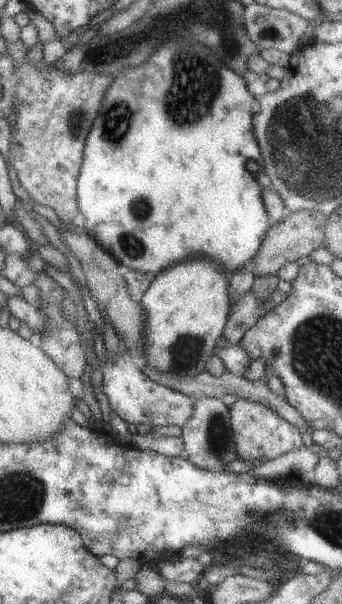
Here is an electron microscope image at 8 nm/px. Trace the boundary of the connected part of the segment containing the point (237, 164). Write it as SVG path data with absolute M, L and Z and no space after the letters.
M168 39L160 44L154 52L142 63L121 70L108 85L100 103L96 118L88 131L84 143L81 170L78 174L76 198L78 204L79 221L82 228L92 236L100 248L104 248L110 256L114 256L120 265L130 268L140 274L158 276L166 268L186 260L210 260L214 266L220 268L224 276L231 277L236 270L244 268L254 259L264 236L270 229L269 218L262 202L262 188L258 184L258 176L248 170L248 162L253 160L262 166L262 152L258 148L256 135L253 131L253 116L257 108L257 100L248 91L246 80L228 68L212 52L210 47L194 39Z

